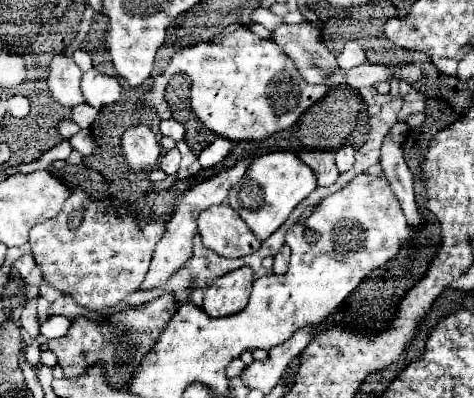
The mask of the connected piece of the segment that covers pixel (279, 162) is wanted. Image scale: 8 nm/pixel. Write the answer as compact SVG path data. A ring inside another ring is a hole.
M290 151L266 153L254 159L248 173L230 189L228 205L240 213L256 239L268 239L292 213L292 209L318 187L314 171Z

